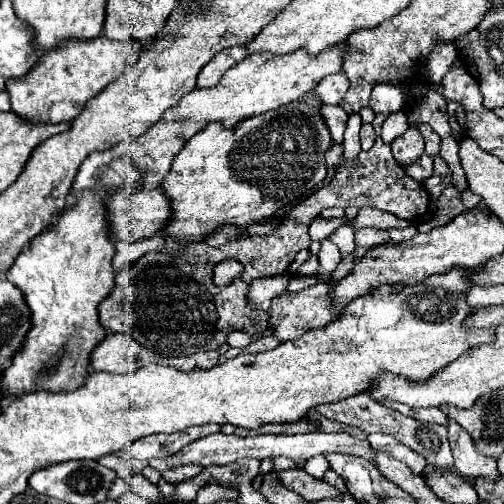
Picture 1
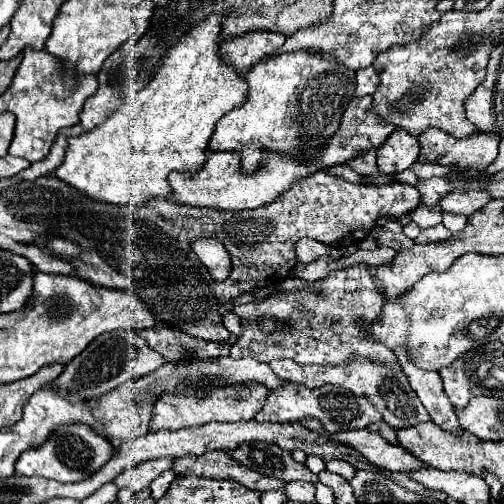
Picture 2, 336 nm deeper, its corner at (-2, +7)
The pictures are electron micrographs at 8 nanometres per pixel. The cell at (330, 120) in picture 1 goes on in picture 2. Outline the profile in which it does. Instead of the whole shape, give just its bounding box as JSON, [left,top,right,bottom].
[348,153,383,177]

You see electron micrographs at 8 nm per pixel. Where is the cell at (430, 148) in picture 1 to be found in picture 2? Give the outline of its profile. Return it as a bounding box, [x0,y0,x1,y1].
[418,129,498,171]

